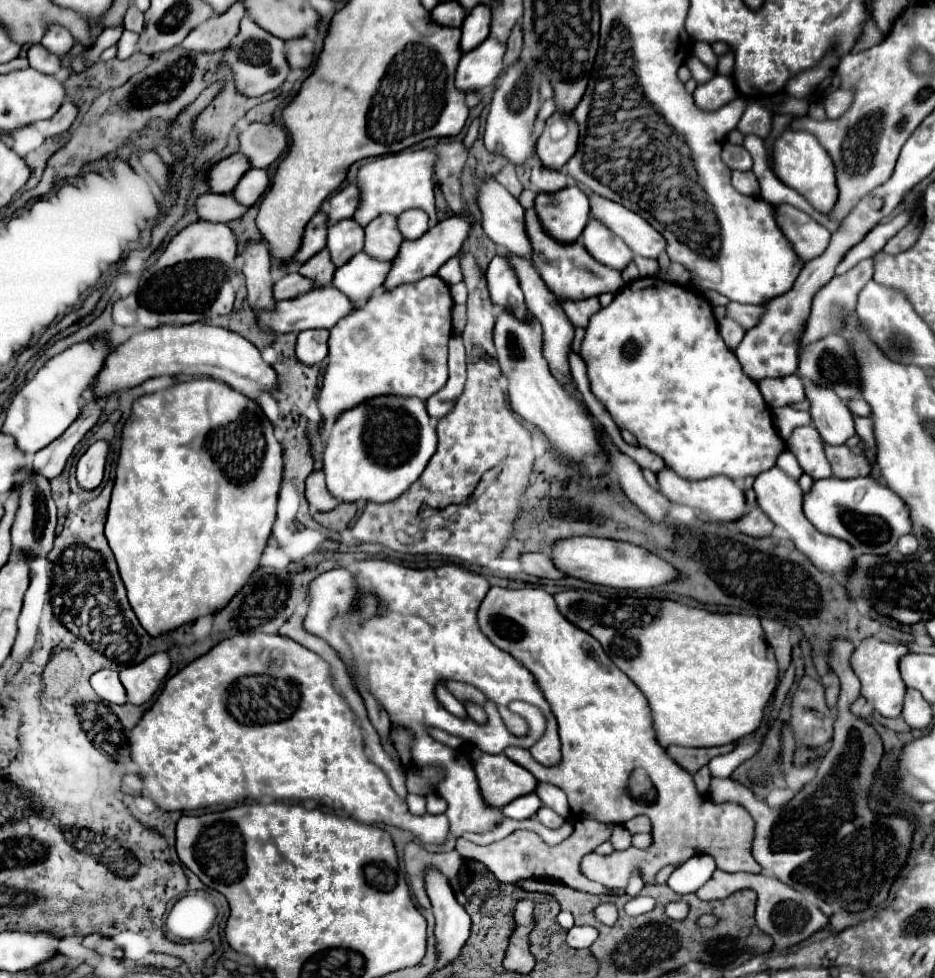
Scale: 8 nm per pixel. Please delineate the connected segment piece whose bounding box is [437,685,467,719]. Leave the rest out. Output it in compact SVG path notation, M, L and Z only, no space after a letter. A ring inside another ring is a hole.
M439 685L437 687L437 699L441 701L441 705L449 711L449 713L453 713L453 715L457 715L457 717L467 717L467 711L465 711L465 707L449 693L449 691L445 691L445 685Z

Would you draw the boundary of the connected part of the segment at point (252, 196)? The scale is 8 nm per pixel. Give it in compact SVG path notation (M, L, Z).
M251 169L247 171L247 175L243 175L243 179L239 179L239 187L235 187L235 191L231 191L229 195L235 195L245 207L251 207L263 195L267 183L269 177L265 169Z

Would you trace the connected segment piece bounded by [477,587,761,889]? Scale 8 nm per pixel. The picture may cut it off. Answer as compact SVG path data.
M491 587L479 605L477 611L479 627L487 639L499 649L513 655L539 685L545 701L549 703L561 735L561 761L557 765L545 767L532 757L523 747L509 747L505 755L517 765L531 771L539 781L557 785L567 793L571 815L575 819L595 819L601 823L625 823L635 815L647 815L653 823L653 841L647 849L634 847L624 851L614 851L611 855L598 855L595 852L583 857L580 868L587 879L603 883L609 889L627 887L631 871L637 867L643 871L645 883L651 883L655 873L669 863L685 863L697 853L707 853L717 861L717 867L729 873L747 871L759 873L759 863L751 857L751 839L753 839L753 819L751 815L735 803L715 805L709 799L703 799L693 783L693 777L679 769L675 761L665 755L665 749L655 741L651 727L649 707L643 693L615 667L607 657L603 647L585 631L571 625L559 611L549 595L543 589L503 589Z

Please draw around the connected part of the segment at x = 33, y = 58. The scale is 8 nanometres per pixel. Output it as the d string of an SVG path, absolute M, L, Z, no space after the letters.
M35 43L29 47L27 51L27 59L29 59L29 65L41 73L49 73L49 75L55 75L59 73L59 57L49 53L41 43Z

